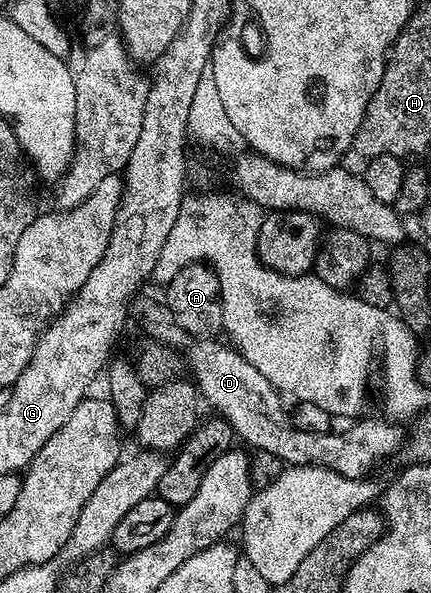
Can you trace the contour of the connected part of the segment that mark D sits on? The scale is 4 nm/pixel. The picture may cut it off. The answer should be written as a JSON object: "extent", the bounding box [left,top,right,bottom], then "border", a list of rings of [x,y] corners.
{"extent":[135,298,403,478],"border":[[[145,298],[145,299],[142,300],[141,303],[138,304],[138,306],[137,306],[137,303],[136,303],[135,312],[136,312],[136,308],[137,308],[137,318],[138,318],[139,321],[141,321],[142,328],[145,329],[147,333],[149,333],[149,334],[146,334],[146,335],[148,335],[148,337],[150,339],[152,339],[152,341],[161,342],[161,343],[163,343],[164,346],[171,346],[171,347],[174,347],[174,348],[182,348],[181,346],[187,345],[188,342],[191,343],[190,346],[189,346],[189,358],[188,358],[188,354],[187,354],[187,366],[188,366],[188,369],[189,369],[189,366],[190,366],[191,369],[193,369],[193,375],[191,375],[191,378],[192,378],[192,381],[195,383],[195,385],[196,385],[196,387],[197,387],[197,389],[199,391],[200,397],[202,399],[204,399],[204,401],[205,401],[205,398],[206,398],[206,400],[209,401],[210,404],[213,405],[215,409],[217,409],[217,410],[214,410],[214,411],[216,411],[216,413],[218,415],[220,415],[220,417],[224,418],[225,421],[229,422],[231,424],[231,428],[233,429],[234,435],[236,435],[236,437],[238,439],[240,439],[240,441],[241,441],[241,438],[242,438],[242,440],[246,442],[246,444],[244,443],[244,445],[246,447],[253,446],[252,449],[254,451],[262,450],[263,452],[275,452],[275,456],[279,456],[281,458],[281,460],[282,460],[282,463],[288,464],[290,466],[330,466],[330,468],[332,468],[335,472],[339,472],[340,474],[342,474],[343,476],[347,476],[348,478],[364,478],[364,477],[366,477],[366,475],[368,475],[370,473],[370,471],[372,471],[372,470],[369,470],[369,469],[371,469],[372,466],[376,464],[376,462],[383,461],[384,458],[388,456],[388,454],[396,455],[398,453],[398,451],[400,451],[401,444],[402,444],[402,441],[403,441],[403,430],[400,430],[400,428],[397,427],[397,426],[392,426],[392,424],[393,425],[397,425],[397,424],[394,424],[392,421],[386,420],[387,422],[384,422],[384,420],[381,419],[381,418],[365,418],[365,417],[362,417],[360,420],[354,421],[352,424],[349,424],[349,425],[353,425],[354,424],[354,426],[347,427],[346,430],[342,432],[342,434],[336,434],[336,432],[330,432],[330,433],[327,433],[327,434],[316,434],[315,432],[303,432],[302,430],[298,430],[297,427],[293,425],[293,420],[292,420],[290,411],[287,409],[287,406],[286,406],[286,410],[285,410],[284,404],[281,403],[281,401],[283,401],[282,395],[278,392],[277,389],[275,389],[275,387],[273,385],[271,385],[269,383],[269,381],[267,380],[267,376],[262,376],[261,373],[259,372],[259,368],[255,368],[255,364],[247,364],[247,360],[232,345],[226,344],[224,341],[222,341],[223,343],[221,343],[221,342],[213,342],[213,341],[217,341],[217,340],[193,340],[193,341],[191,341],[190,335],[186,331],[184,331],[183,328],[181,328],[179,326],[179,324],[176,323],[175,316],[172,314],[172,312],[169,309],[168,305],[166,305],[166,303],[164,301],[161,301],[161,302],[152,302],[151,299]]]}

